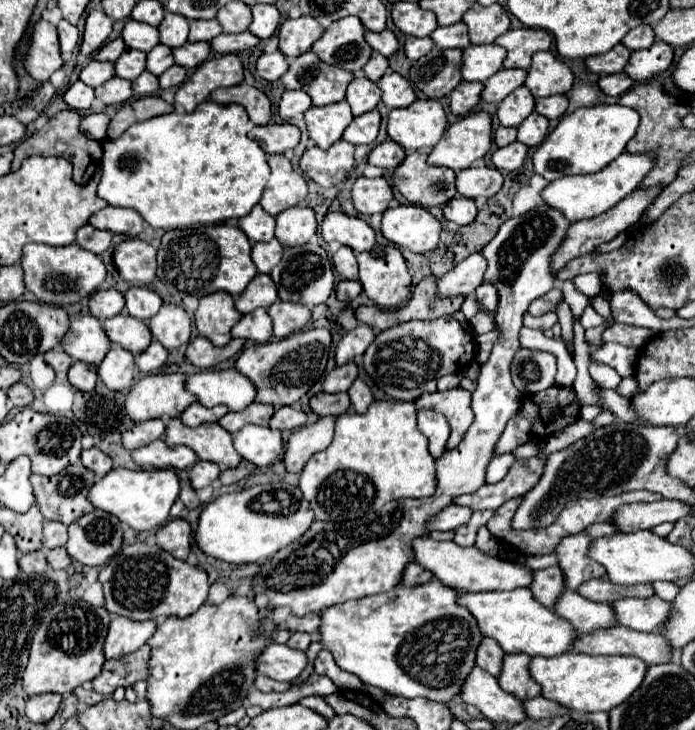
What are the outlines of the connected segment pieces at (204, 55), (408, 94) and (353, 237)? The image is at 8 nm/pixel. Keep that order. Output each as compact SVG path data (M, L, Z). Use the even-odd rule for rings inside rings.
M186 41L184 45L172 49L172 55L174 55L174 61L180 67L192 69L192 67L202 65L210 57L210 51L212 49L210 49L208 43L190 43L190 41Z
M386 73L380 81L378 87L382 89L382 101L386 103L388 109L396 109L396 107L408 107L414 99L416 93L410 87L410 83L400 75L400 73Z
M334 211L324 217L322 237L328 243L338 241L340 245L348 245L354 253L370 251L374 247L374 229L364 219L350 217L342 211Z

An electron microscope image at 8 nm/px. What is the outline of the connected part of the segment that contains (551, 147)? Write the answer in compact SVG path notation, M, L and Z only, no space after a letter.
M594 105L578 107L574 113L560 119L556 129L540 143L532 155L534 171L546 181L558 179L562 175L584 175L602 171L610 161L614 161L634 137L638 127L638 113L624 105Z

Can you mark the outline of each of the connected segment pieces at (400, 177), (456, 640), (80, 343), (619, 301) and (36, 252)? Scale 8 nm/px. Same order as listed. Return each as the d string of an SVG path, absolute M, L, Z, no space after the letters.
M410 153L392 175L394 187L414 205L444 205L456 195L454 171L426 163L424 153Z
M436 579L418 587L394 587L388 593L368 595L364 599L328 607L322 611L320 619L318 641L334 655L340 669L354 673L362 683L374 685L386 693L400 697L426 697L440 703L448 703L460 693L462 681L474 667L476 647L484 637L468 609L456 605L456 591L444 587Z
M94 315L74 317L60 345L72 361L82 361L88 365L98 365L110 351L110 339Z
M630 291L612 293L610 307L612 307L612 315L616 321L648 327L654 333L662 333L662 331L672 329L672 319L656 317L656 313L634 291L632 293Z
M26 243L20 265L24 269L26 289L32 291L40 303L50 303L58 307L78 303L86 295L92 295L106 277L106 267L102 259L98 255L92 255L90 251L84 251L76 243L66 247Z

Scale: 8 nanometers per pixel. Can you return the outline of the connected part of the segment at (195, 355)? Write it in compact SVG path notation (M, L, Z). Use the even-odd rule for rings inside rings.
M196 337L194 341L188 343L186 359L196 367L208 369L208 367L214 367L220 361L226 361L226 359L234 357L236 353L240 353L244 343L246 343L244 339L232 339L226 347L214 347L206 337Z

